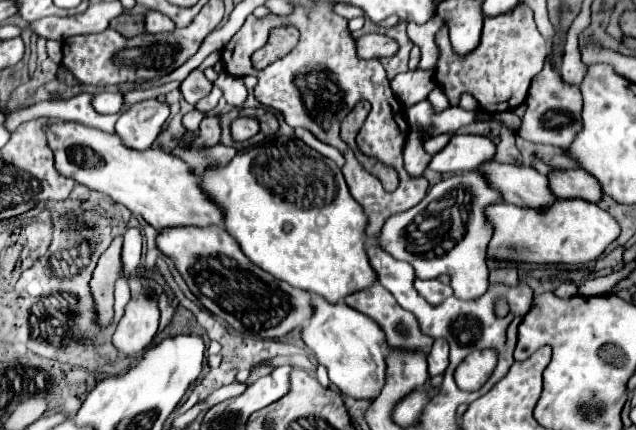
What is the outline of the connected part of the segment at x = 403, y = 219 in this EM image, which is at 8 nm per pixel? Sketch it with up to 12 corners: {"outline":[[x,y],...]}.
{"outline":[[483,172],[437,182],[367,238],[457,298],[489,286]]}

